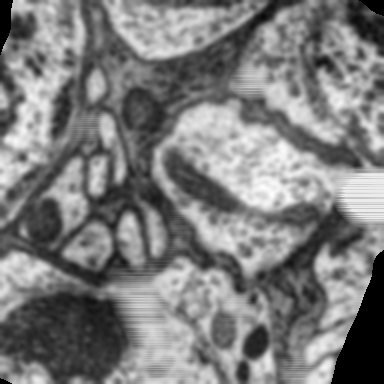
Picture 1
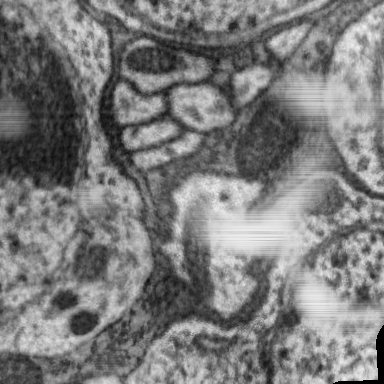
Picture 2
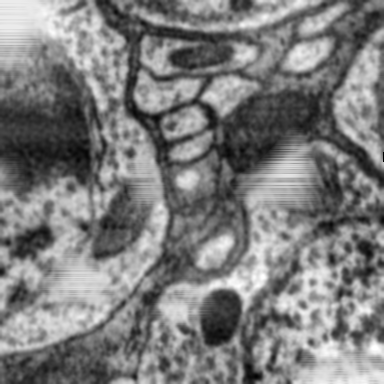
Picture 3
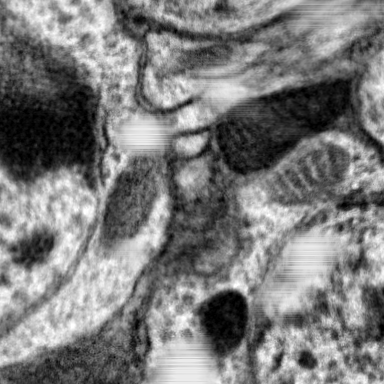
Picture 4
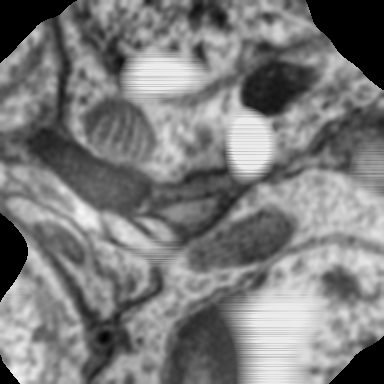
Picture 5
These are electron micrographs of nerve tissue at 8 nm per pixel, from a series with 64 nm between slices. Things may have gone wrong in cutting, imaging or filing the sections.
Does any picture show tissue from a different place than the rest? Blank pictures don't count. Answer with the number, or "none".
none

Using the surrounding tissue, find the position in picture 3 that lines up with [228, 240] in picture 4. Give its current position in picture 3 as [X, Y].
[224, 237]

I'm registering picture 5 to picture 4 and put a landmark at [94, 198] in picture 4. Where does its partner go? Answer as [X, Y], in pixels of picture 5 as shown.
[273, 267]

